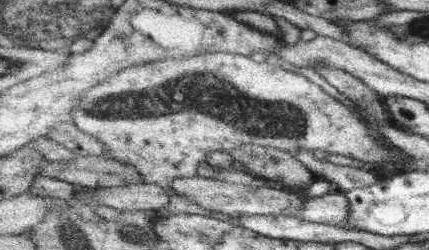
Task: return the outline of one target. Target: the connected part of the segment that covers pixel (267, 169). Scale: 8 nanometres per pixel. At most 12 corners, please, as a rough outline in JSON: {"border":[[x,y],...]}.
{"border":[[248,143],[233,158],[264,177],[305,190],[317,177],[290,151]]}

